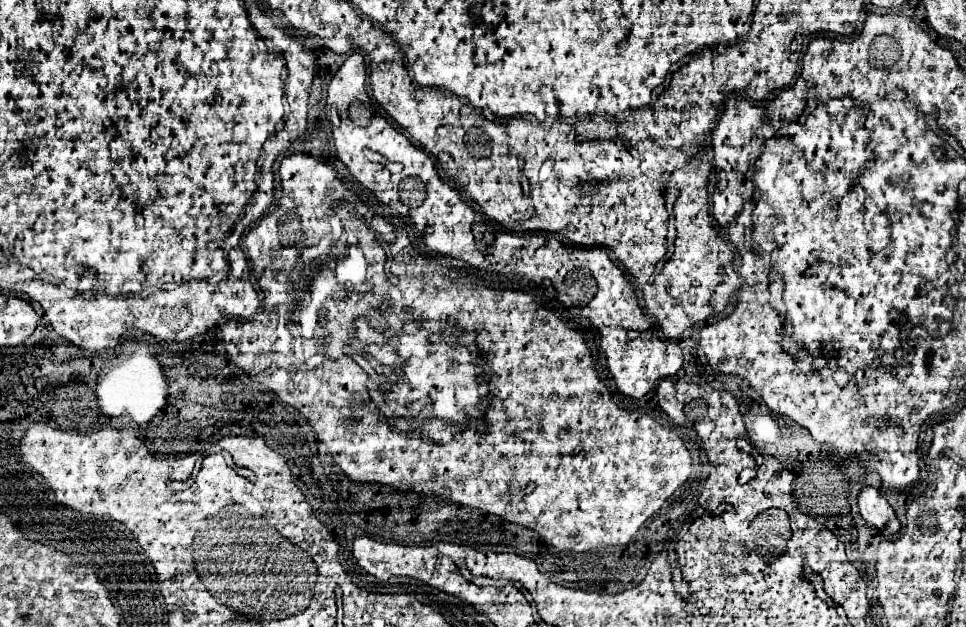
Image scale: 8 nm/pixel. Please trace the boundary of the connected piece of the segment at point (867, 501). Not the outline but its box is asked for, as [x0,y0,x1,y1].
[858,487,900,535]

